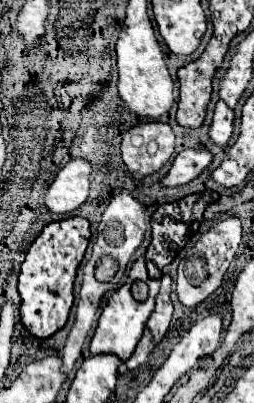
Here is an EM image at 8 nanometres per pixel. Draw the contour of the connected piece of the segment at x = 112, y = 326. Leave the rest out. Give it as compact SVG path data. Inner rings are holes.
M137 259L137 261L133 263L133 267L131 267L131 273L129 273L125 285L121 285L121 287L111 295L111 299L107 301L107 307L103 309L103 313L101 313L101 317L99 317L95 335L93 335L93 339L91 339L91 353L93 353L93 355L111 353L111 355L117 355L121 361L127 361L127 359L133 355L133 351L135 351L135 347L137 347L137 343L139 343L139 339L141 339L141 335L143 335L145 323L147 323L149 315L151 315L153 309L155 309L155 295L157 295L157 293L159 293L159 281L149 279L147 269L145 269L145 259ZM135 281L145 281L145 283L149 285L149 297L147 297L145 303L135 301L133 295L131 295L131 285L133 285Z

